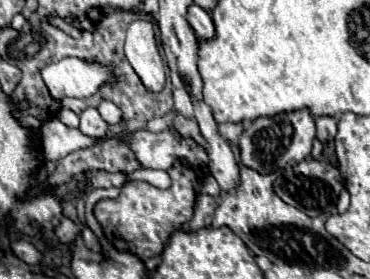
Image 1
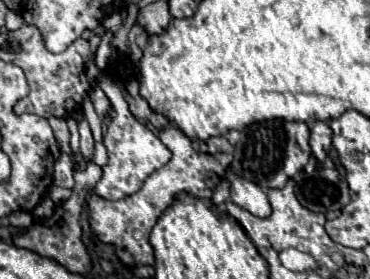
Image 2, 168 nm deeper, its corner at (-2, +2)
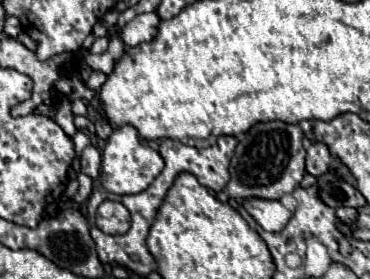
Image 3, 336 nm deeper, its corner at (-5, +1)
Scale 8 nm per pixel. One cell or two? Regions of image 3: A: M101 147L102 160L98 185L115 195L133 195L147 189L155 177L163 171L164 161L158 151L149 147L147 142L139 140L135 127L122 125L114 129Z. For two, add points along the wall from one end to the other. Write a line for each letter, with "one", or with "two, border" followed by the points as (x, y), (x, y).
A: one

